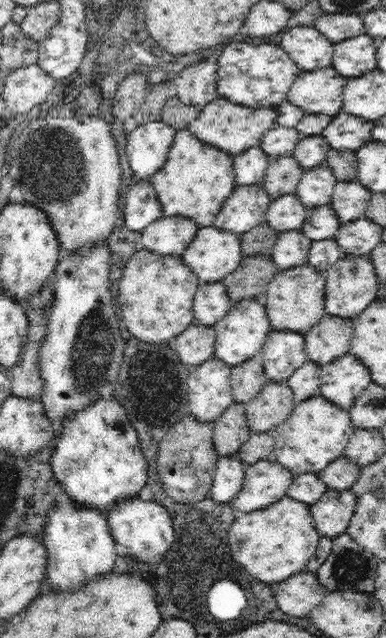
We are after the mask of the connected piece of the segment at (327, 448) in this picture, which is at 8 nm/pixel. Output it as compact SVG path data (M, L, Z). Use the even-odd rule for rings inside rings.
M318 394L296 405L289 418L274 428L272 459L289 469L294 477L309 473L317 475L326 466L345 456L345 449L354 427L349 411Z

